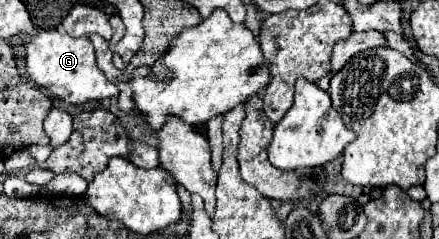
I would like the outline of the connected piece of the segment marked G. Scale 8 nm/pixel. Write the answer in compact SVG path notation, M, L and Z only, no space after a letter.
M38 30L38 34L26 44L26 70L32 80L50 90L62 102L84 104L90 100L104 100L118 94L116 84L108 82L104 72L98 68L94 58L92 42L84 38L72 38L58 30Z

